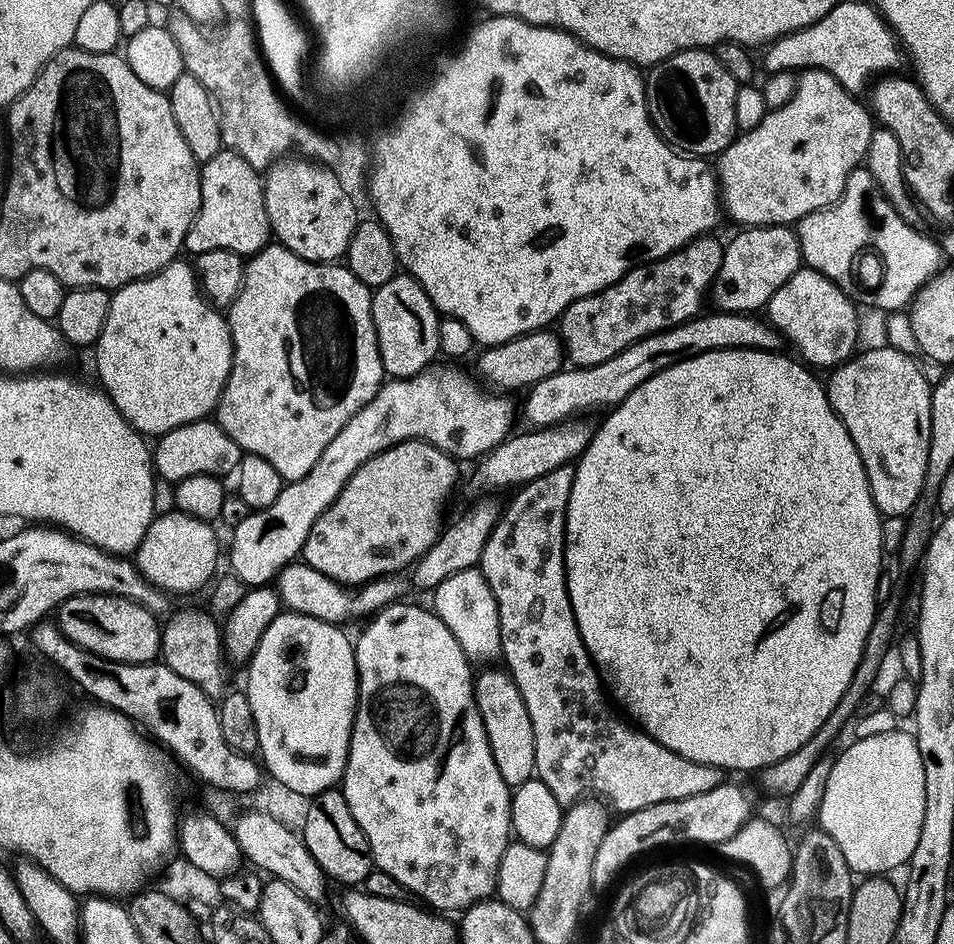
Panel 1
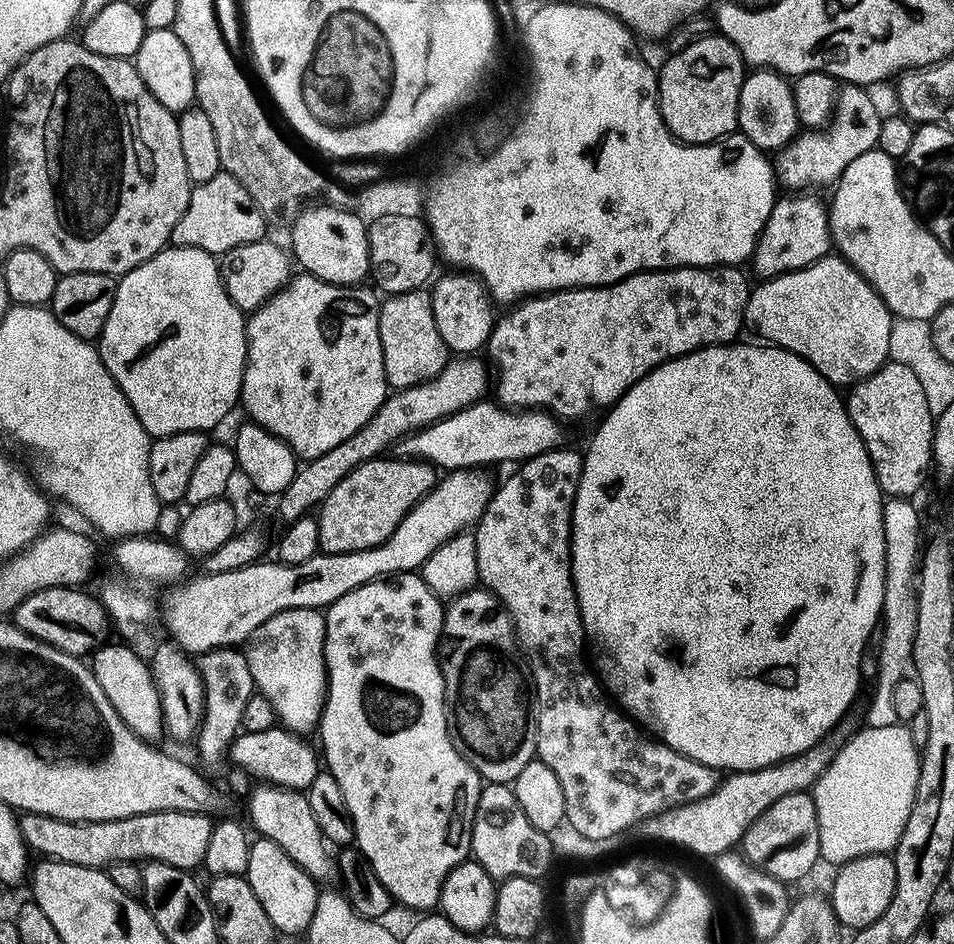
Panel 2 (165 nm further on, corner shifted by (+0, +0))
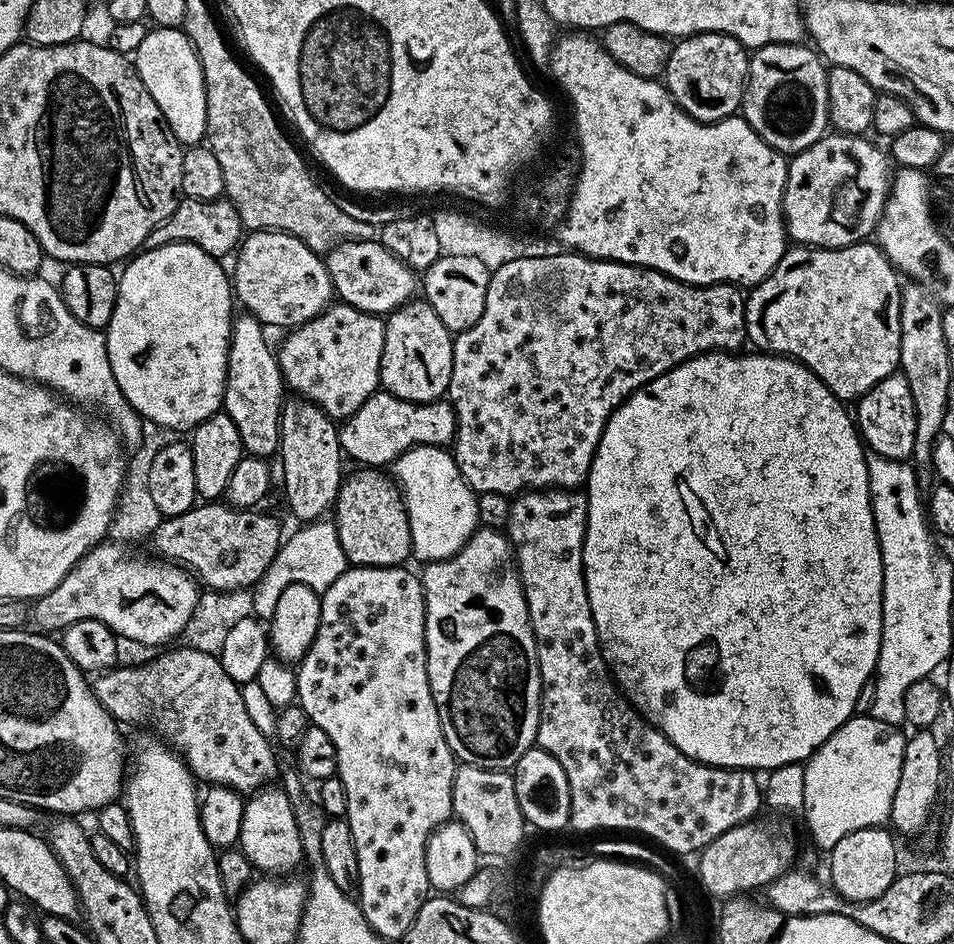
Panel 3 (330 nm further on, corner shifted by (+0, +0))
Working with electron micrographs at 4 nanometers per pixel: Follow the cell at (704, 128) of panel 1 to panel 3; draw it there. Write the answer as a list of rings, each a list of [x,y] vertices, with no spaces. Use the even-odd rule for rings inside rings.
[[[700,32],[696,36],[683,37],[673,47],[662,80],[685,114],[701,120],[703,124],[712,124],[715,120],[727,120],[729,116],[737,115],[741,111],[744,85],[748,79],[748,58],[749,53],[744,45],[739,44],[733,36],[721,32]]]

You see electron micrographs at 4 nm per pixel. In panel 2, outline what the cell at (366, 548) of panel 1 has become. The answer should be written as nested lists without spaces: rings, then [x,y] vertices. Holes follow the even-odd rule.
[[[377,458],[358,465],[319,505],[316,526],[321,553],[357,552],[386,542],[386,538],[394,534],[398,522],[402,522],[410,509],[437,483],[438,472],[433,465],[415,458],[386,459]]]

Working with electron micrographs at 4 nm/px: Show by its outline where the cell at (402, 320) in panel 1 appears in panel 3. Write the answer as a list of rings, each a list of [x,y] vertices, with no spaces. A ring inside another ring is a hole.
[[[413,298],[400,308],[387,313],[384,320],[384,345],[382,346],[382,362],[380,363],[380,382],[383,391],[400,400],[408,400],[411,404],[430,404],[445,395],[450,386],[450,374],[454,354],[452,342],[454,336],[446,326],[442,326],[442,318],[434,314],[434,310],[423,298]]]

